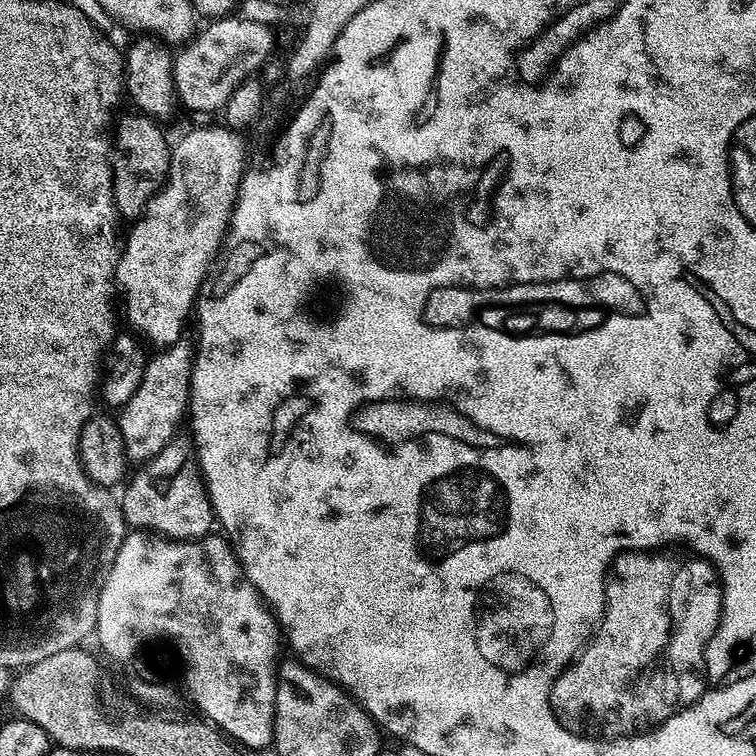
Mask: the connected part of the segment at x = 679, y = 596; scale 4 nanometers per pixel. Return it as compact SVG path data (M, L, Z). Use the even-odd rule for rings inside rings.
M672 536L672 540L660 540L660 544L624 544L624 548L616 548L608 560L604 560L604 572L600 572L600 612L596 612L596 620L588 624L588 632L584 632L584 640L576 644L576 652L556 668L556 676L552 676L552 684L548 684L548 712L552 712L552 720L556 720L556 728L560 732L568 732L572 740L588 740L588 744L620 744L620 740L644 740L644 736L652 736L652 732L660 732L664 724L672 724L676 716L684 716L684 712L692 712L704 696L712 696L712 692L720 692L720 688L728 688L724 684L724 672L716 676L716 668L712 668L712 644L716 644L716 636L724 632L724 612L728 612L728 580L724 580L724 568L704 552L704 548L696 548L692 540L684 540L684 536Z

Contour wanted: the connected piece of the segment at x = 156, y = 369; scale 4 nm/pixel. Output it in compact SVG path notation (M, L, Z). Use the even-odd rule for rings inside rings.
M191 343L172 344L169 348L157 351L157 356L147 361L142 374L142 382L138 382L138 390L134 390L134 398L119 409L118 423L122 430L122 438L126 442L129 461L147 462L157 456L177 439L176 427L185 419L190 394L190 374L194 348Z

